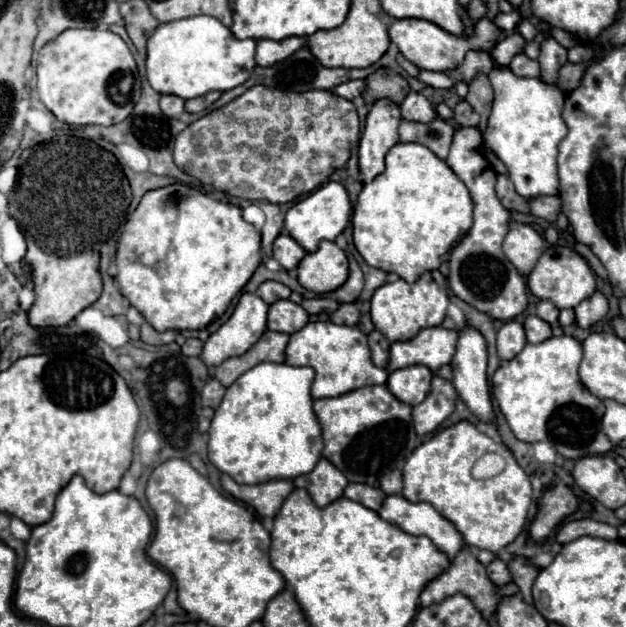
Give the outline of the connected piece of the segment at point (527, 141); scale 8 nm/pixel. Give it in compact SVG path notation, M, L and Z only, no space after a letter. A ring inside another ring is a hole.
M492 68L488 78L494 88L494 104L486 130L482 132L484 144L504 162L516 192L524 200L556 196L558 144L568 132L562 120L564 92L558 86L548 86L540 78L518 78L508 68Z

